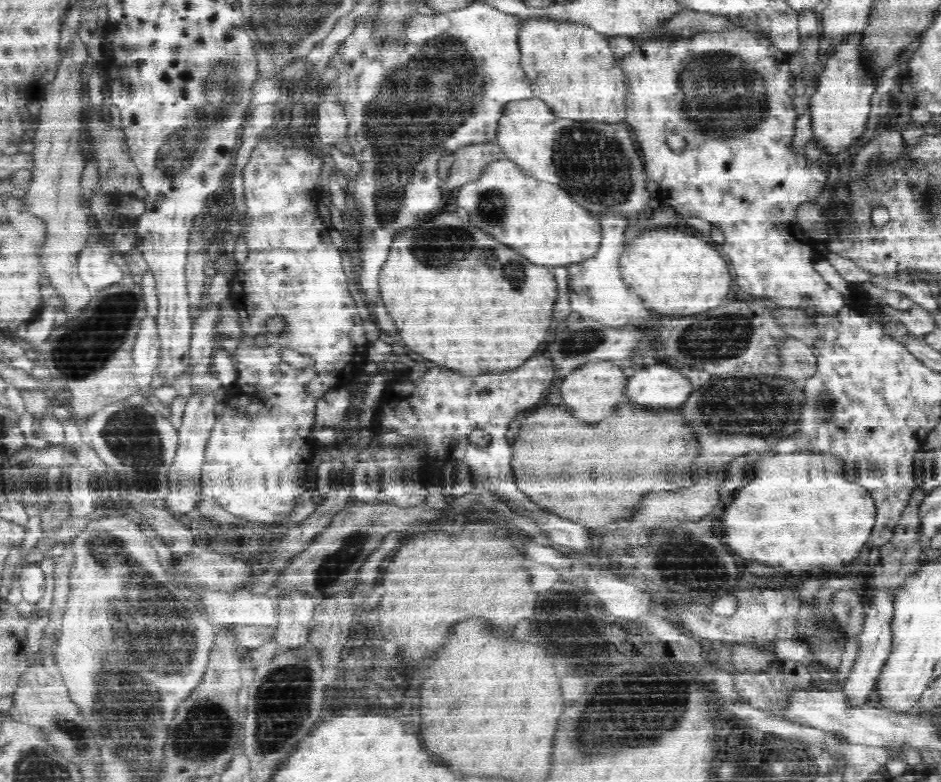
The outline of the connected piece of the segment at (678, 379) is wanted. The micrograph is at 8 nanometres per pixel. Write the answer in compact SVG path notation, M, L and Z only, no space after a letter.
M666 364L632 370L628 398L646 406L678 406L694 390L692 379Z

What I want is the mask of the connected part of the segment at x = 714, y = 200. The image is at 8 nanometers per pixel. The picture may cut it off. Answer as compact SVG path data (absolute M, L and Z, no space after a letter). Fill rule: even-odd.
M738 29L735 31L720 32L699 31L699 33L691 37L668 36L642 40L639 44L635 44L633 50L623 56L620 61L625 76L626 100L628 100L626 102L626 122L630 122L634 126L634 132L638 136L640 151L646 164L646 174L650 174L650 180L660 182L660 192L662 192L660 198L662 198L662 204L668 204L668 206L676 208L676 212L680 212L680 214L698 214L698 217L721 227L725 240L719 249L722 252L726 252L724 254L725 258L730 258L730 262L734 266L734 272L736 272L736 278L738 278L736 282L740 289L751 296L777 298L778 308L801 308L814 313L837 313L844 308L852 308L870 314L875 309L876 320L884 328L884 333L894 338L894 341L902 343L904 346L908 345L908 338L914 336L910 335L910 330L902 324L902 320L892 318L886 312L881 312L878 304L882 301L879 297L882 294L878 294L878 290L868 290L868 294L866 294L866 290L864 292L860 290L860 286L866 286L866 284L848 283L848 286L850 286L850 294L844 298L842 292L839 292L836 288L832 288L814 269L814 262L826 259L830 251L826 249L825 243L814 241L808 234L804 233L804 230L800 227L796 219L796 212L798 212L798 206L800 204L821 203L825 201L827 193L830 190L826 185L830 176L830 170L826 172L822 168L822 162L820 160L817 162L808 160L808 156L804 155L804 150L796 147L796 124L799 114L796 111L796 107L794 107L794 101L792 101L791 90L793 89L795 76L791 73L791 68L789 67L789 56L774 47L764 34L746 29ZM673 133L682 135L686 140L685 148L678 150L678 152L672 150L666 143L666 138Z

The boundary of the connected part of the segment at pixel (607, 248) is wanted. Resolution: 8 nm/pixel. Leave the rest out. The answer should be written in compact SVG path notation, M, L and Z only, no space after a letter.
M620 214L601 217L601 223L604 226L602 250L588 260L567 266L569 272L567 288L572 302L571 307L586 318L596 318L610 326L620 326L626 322L640 324L640 320L644 320L648 316L648 310L642 306L638 296L628 296L628 292L632 292L632 288L620 278L619 258L625 249L622 242L624 242L624 230L628 226L628 220Z

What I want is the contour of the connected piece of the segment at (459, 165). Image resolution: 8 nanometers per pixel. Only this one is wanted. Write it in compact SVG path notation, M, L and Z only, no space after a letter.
M495 139L486 144L460 148L460 150L456 150L455 158L456 161L450 166L448 178L446 178L444 186L440 187L441 190L459 189L464 184L474 182L488 163L495 159L507 158L507 156Z

